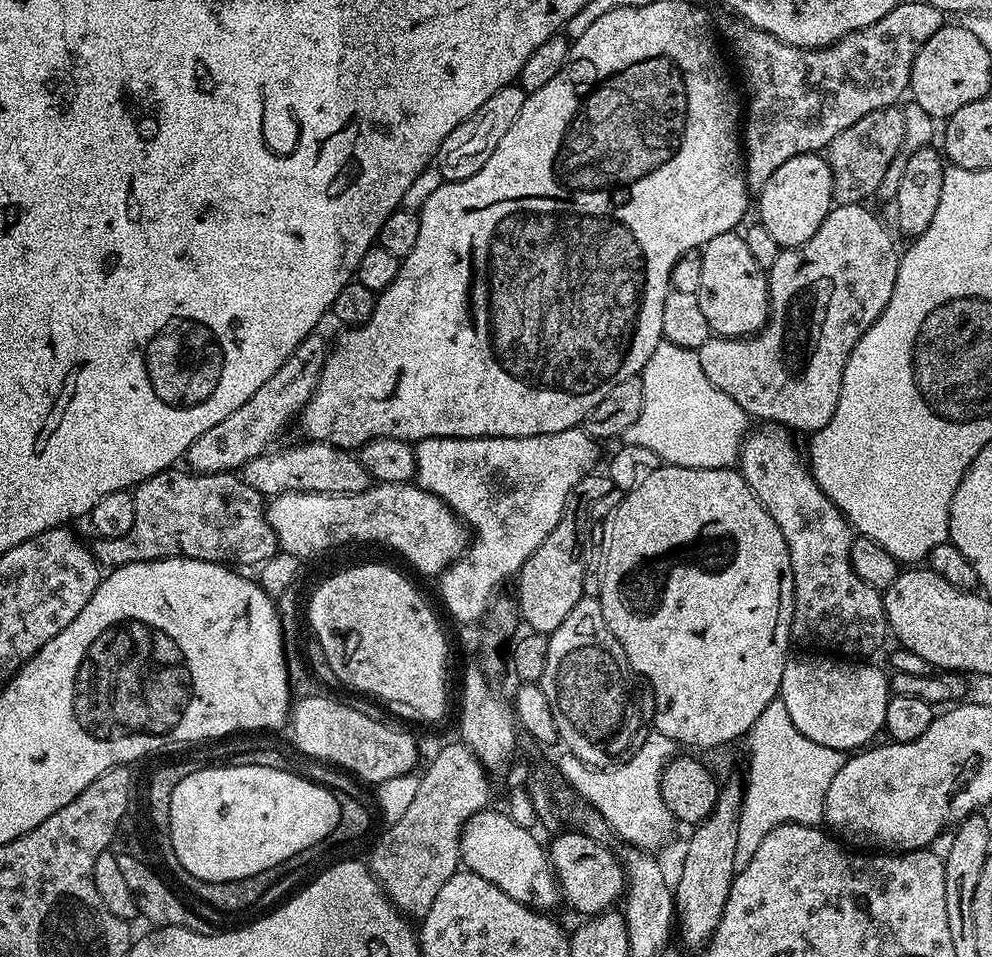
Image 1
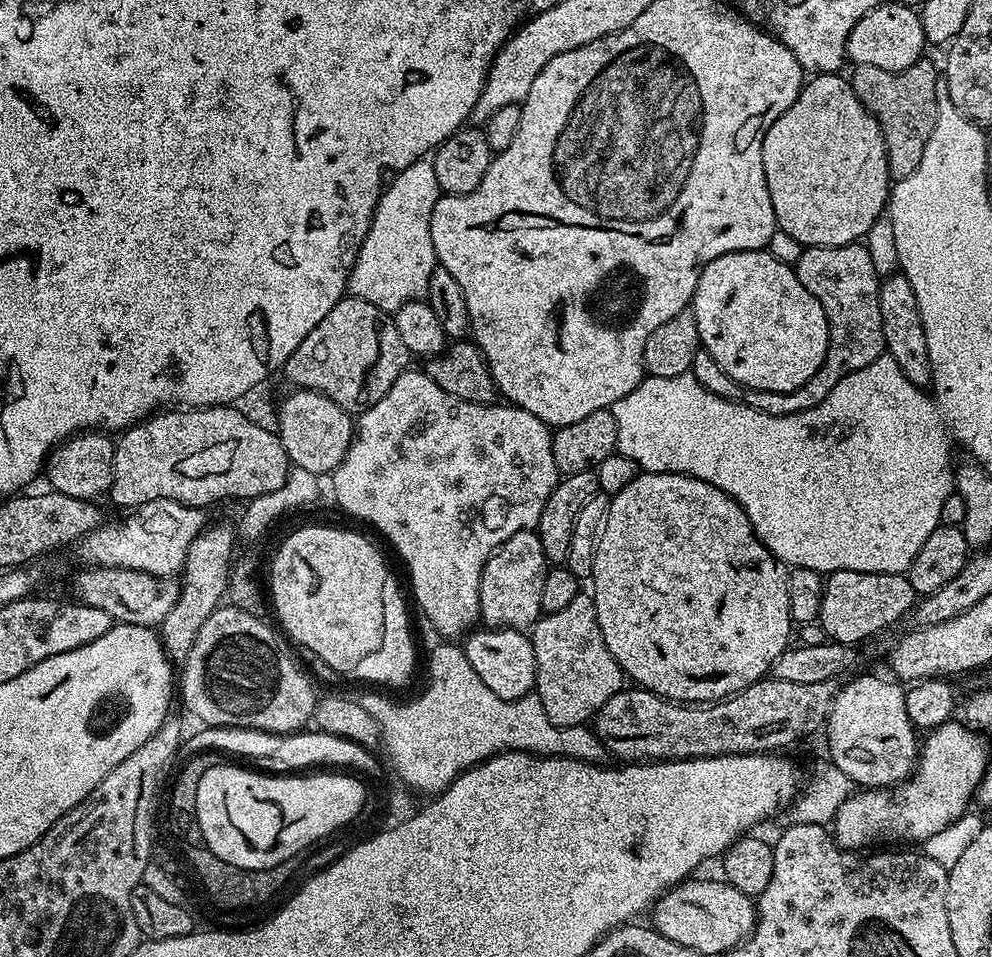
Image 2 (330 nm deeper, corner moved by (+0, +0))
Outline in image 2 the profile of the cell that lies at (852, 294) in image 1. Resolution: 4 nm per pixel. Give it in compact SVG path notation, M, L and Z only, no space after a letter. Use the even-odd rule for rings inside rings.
M863 243L834 246L833 248L805 247L804 253L794 266L798 282L818 298L822 310L828 319L828 353L822 366L796 392L759 392L753 388L743 388L710 354L706 351L696 353L692 363L692 376L706 386L715 396L748 404L754 410L762 410L766 414L785 416L802 410L810 410L810 406L818 406L846 374L854 370L862 370L862 366L870 366L870 362L885 355L884 335L882 334L882 310L878 306L880 297L880 273L874 270L874 262L870 262L870 254Z

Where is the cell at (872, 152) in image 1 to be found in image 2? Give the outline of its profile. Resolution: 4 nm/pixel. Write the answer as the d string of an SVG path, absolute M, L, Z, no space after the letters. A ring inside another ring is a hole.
M922 58L904 72L882 70L882 66L855 65L851 69L850 83L854 94L862 106L878 122L886 142L888 155L888 175L893 181L910 178L922 162L922 153L926 151L926 142L934 131L934 122L938 118L938 98L934 86L938 79L938 68Z

